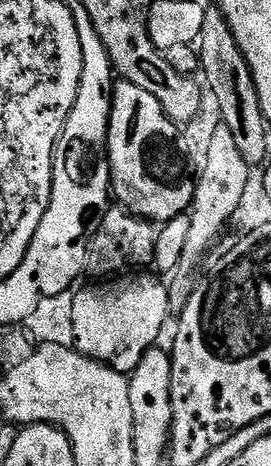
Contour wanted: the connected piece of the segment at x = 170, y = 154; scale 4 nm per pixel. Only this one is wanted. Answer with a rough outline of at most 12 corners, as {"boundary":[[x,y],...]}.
{"boundary":[[134,80],[114,83],[111,196],[142,220],[193,207],[178,125]]}

